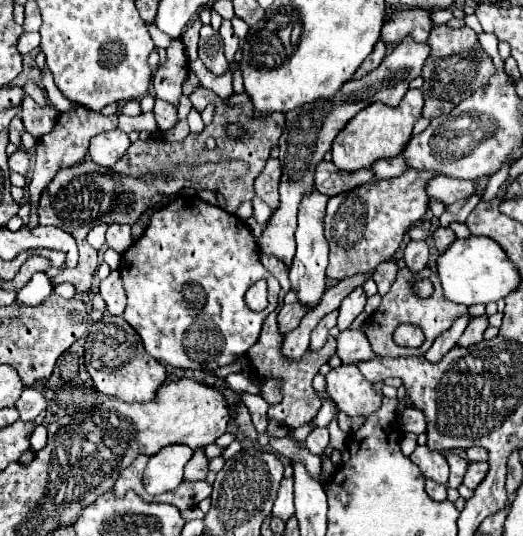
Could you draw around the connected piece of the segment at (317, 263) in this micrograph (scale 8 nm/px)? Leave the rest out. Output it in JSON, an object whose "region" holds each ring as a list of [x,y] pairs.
{"region":[[[312,192],[302,200],[302,212],[298,212],[298,230],[296,230],[296,256],[290,266],[290,284],[292,290],[298,296],[298,302],[312,310],[318,306],[318,300],[322,298],[326,290],[326,266],[328,266],[328,242],[324,238],[324,212],[326,212],[328,196],[322,196],[320,192]]]}

